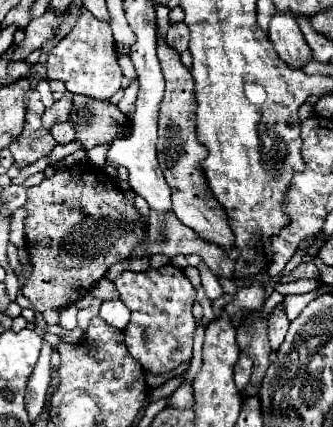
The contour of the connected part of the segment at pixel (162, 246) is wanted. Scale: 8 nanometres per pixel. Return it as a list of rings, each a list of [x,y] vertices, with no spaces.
[[[151,212],[151,214],[149,214],[149,246],[147,246],[145,254],[143,254],[143,256],[133,256],[133,258],[129,258],[129,260],[125,260],[125,262],[109,268],[109,272],[105,274],[105,278],[109,278],[109,280],[113,282],[113,280],[115,280],[121,272],[125,272],[125,270],[133,270],[133,272],[143,272],[143,270],[147,270],[149,258],[151,258],[153,254],[165,254],[167,258],[173,258],[173,256],[177,256],[177,254],[185,254],[185,256],[197,254],[197,256],[203,258],[203,262],[205,262],[215,274],[220,270],[222,276],[231,279],[234,272],[234,261],[230,260],[217,244],[211,244],[211,242],[201,240],[191,228],[183,226],[173,212],[171,212],[171,214]]]

